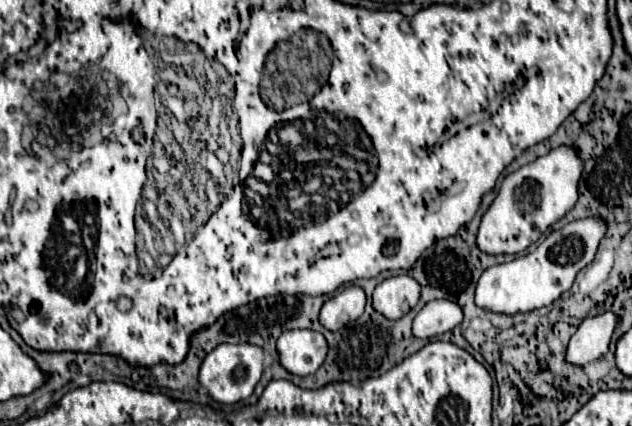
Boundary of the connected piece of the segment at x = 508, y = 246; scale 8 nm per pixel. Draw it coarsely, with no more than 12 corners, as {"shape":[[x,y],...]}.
{"shape":[[560,146],[506,176],[484,254],[520,254],[578,200],[582,160]]}

